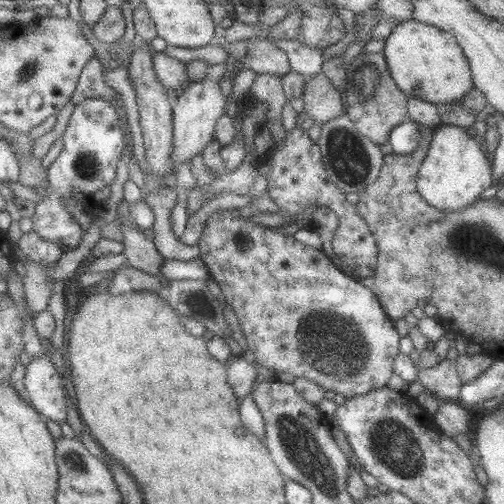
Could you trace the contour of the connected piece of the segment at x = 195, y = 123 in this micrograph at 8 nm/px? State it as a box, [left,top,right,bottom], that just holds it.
[172,64,227,173]

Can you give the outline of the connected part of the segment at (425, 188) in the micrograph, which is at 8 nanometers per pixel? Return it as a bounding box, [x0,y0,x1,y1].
[417,125,493,212]

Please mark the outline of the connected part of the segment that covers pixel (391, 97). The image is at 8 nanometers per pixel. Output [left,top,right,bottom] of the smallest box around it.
[342,52,410,145]

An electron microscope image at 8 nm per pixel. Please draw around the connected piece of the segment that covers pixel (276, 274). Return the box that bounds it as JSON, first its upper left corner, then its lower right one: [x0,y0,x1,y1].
[198,210,400,398]

